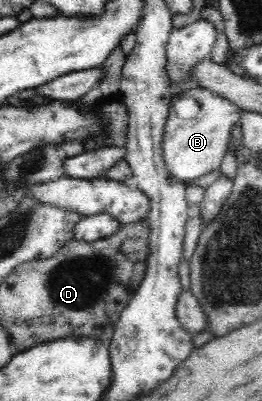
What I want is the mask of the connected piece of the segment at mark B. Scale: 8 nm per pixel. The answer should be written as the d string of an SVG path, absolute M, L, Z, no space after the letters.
M203 87L194 88L191 90L182 91L182 96L188 96L188 98L194 98L198 100L200 104L200 113L196 118L191 120L174 120L174 108L170 106L168 119L165 125L165 131L163 134L163 155L166 161L166 166L170 171L170 174L174 179L178 179L182 183L186 184L189 180L198 179L200 176L220 169L220 164L226 156L226 152L229 150L231 130L234 125L240 125L242 120L242 114L244 111L238 108L236 104L222 98L219 94L216 94Z

